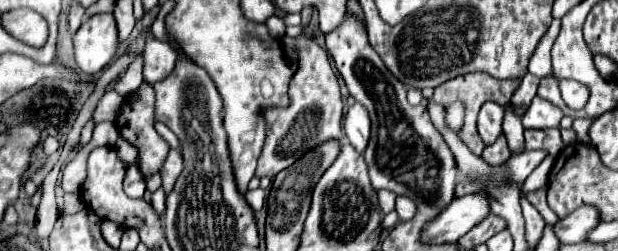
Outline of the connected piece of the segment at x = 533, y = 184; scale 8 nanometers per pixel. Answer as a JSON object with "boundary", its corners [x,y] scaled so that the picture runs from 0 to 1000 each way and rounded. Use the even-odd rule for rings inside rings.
{"boundary":[[[882,625],[879,633],[879,649],[850,713],[850,729],[846,729],[846,761],[850,769],[862,769],[862,761],[872,761],[872,753],[882,753],[885,745],[885,697],[888,697],[888,681],[892,681],[892,665],[895,665],[895,625]]]}

